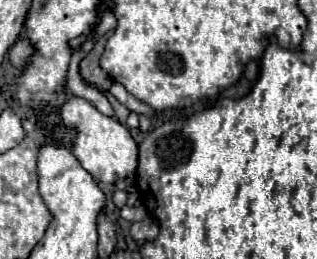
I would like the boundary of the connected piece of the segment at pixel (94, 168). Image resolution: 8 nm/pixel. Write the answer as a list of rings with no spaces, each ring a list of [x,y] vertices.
[[[71,96],[59,108],[59,122],[75,132],[71,140],[71,154],[79,160],[79,164],[99,182],[113,184],[115,180],[127,178],[135,174],[137,168],[137,144],[131,138],[129,130],[119,124],[115,118],[103,116],[89,100]]]

